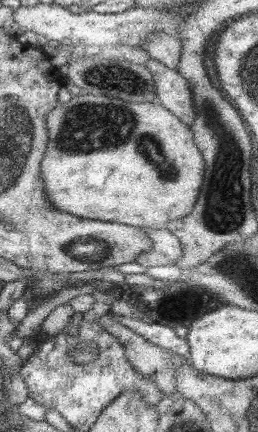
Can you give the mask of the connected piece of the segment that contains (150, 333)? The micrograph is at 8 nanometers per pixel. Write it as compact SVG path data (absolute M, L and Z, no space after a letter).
M111 312L117 323L133 330L135 333L142 336L145 340L160 346L163 350L173 352L180 357L188 358L190 346L185 338L180 338L174 332L173 328L163 326L147 321L139 321L135 318L126 318L119 313Z

